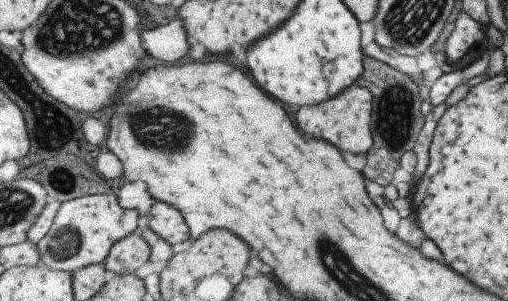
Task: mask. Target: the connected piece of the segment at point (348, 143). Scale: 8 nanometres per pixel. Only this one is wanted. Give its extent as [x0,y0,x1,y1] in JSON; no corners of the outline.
[298,84,374,154]

